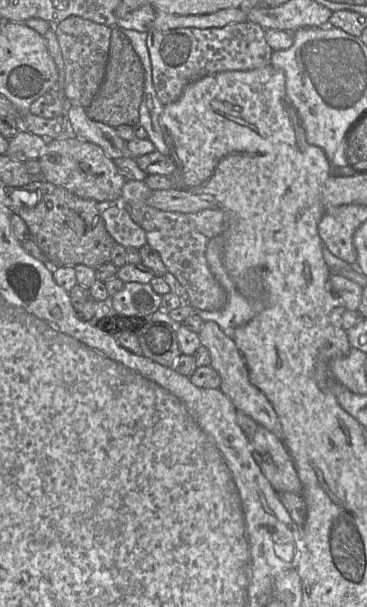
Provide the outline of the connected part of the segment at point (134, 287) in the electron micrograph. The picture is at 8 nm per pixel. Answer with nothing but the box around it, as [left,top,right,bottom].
[112,282,161,317]

